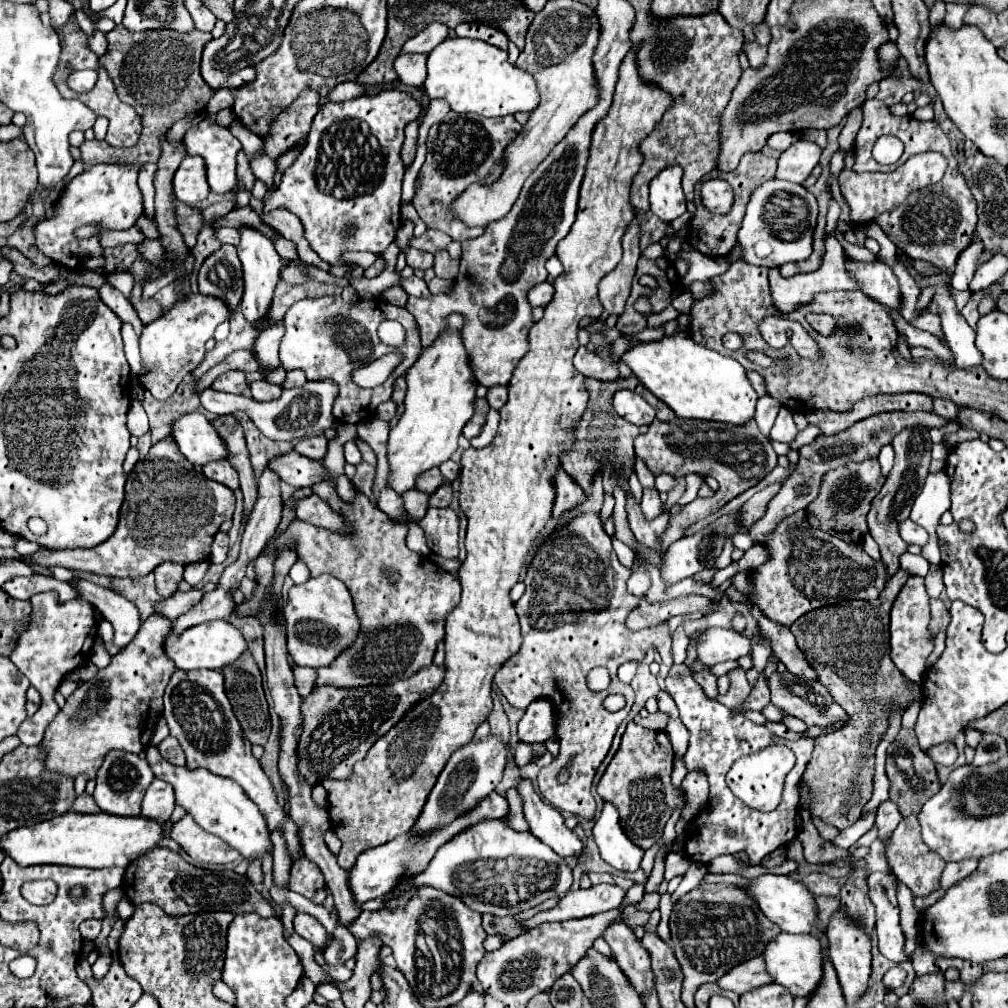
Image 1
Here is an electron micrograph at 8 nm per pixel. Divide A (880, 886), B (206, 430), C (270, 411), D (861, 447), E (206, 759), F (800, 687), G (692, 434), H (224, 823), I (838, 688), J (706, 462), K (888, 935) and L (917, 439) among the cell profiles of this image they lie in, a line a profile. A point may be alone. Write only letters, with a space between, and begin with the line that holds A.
A K
B
C
D
E
F
G J
H
I
L

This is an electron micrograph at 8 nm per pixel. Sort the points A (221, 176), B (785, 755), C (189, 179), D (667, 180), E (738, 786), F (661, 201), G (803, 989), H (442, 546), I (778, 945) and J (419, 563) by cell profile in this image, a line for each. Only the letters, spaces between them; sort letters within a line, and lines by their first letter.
A
B E
C
D F
G I
H
J

